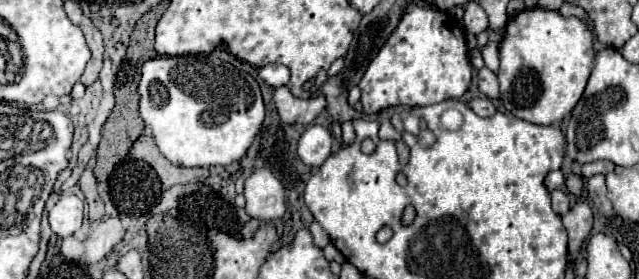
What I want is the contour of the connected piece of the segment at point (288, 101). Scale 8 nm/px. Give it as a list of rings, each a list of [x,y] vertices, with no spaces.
[[[279,86],[273,94],[273,102],[281,120],[287,124],[311,124],[327,104],[323,94],[317,94],[315,98],[297,98],[291,94],[289,86]]]

